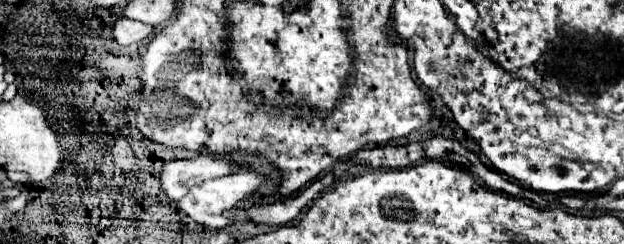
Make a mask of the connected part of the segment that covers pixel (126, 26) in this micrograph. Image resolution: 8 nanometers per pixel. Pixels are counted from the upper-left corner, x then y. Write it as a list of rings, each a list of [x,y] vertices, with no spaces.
[[[117,19],[115,27],[113,27],[113,37],[123,47],[141,43],[141,41],[149,39],[151,33],[153,33],[151,25],[145,25],[141,21],[129,21],[129,19]]]

